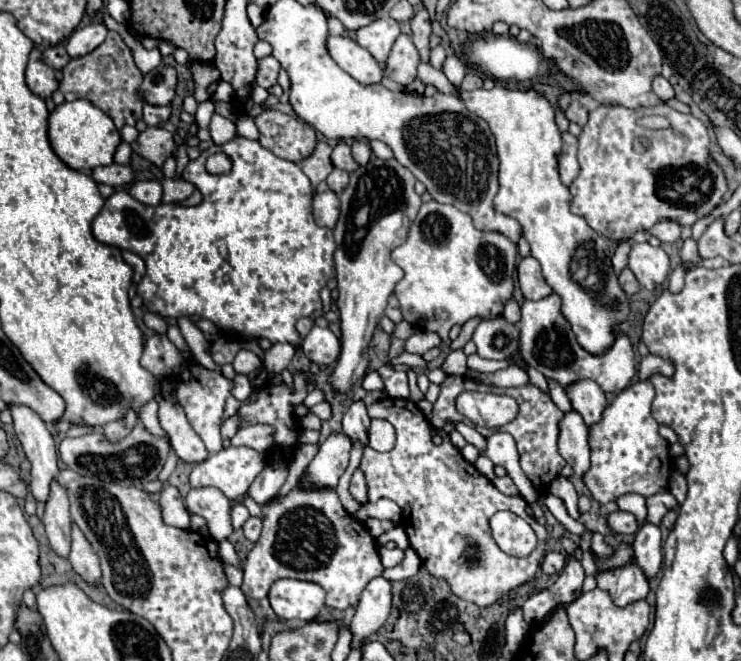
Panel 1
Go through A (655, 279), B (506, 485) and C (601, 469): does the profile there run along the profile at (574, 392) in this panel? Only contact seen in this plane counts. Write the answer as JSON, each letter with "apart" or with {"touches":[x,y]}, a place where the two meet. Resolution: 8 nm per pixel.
{"A":"apart","B":"apart","C":{"touches":[599,418]}}

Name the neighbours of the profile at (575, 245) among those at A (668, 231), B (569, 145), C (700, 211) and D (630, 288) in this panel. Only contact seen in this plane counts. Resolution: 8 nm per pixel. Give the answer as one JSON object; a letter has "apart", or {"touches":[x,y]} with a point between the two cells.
{"A":"apart","B":{"touches":[557,163]},"C":{"touches":[584,218]},"D":{"touches":[622,288]}}

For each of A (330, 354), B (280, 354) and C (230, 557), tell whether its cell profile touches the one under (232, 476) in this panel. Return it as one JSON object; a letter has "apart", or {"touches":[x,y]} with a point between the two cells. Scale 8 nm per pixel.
{"A":"apart","B":"apart","C":"apart"}

